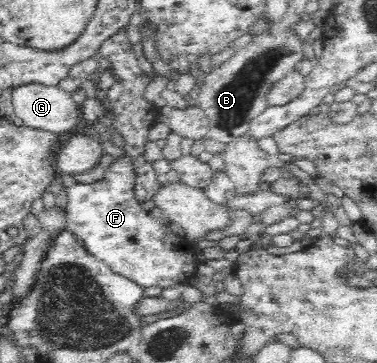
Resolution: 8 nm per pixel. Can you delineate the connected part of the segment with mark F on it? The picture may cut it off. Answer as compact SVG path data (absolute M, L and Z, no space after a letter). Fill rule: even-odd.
M126 157L113 162L102 182L94 184L75 183L67 191L67 206L63 229L73 234L78 246L94 259L102 261L120 276L132 279L141 287L161 287L167 289L177 283L189 282L196 274L196 266L200 262L199 253L194 243L189 243L185 236L174 234L167 225L157 220L150 212L143 209L140 201L133 195L133 170L127 164Z

